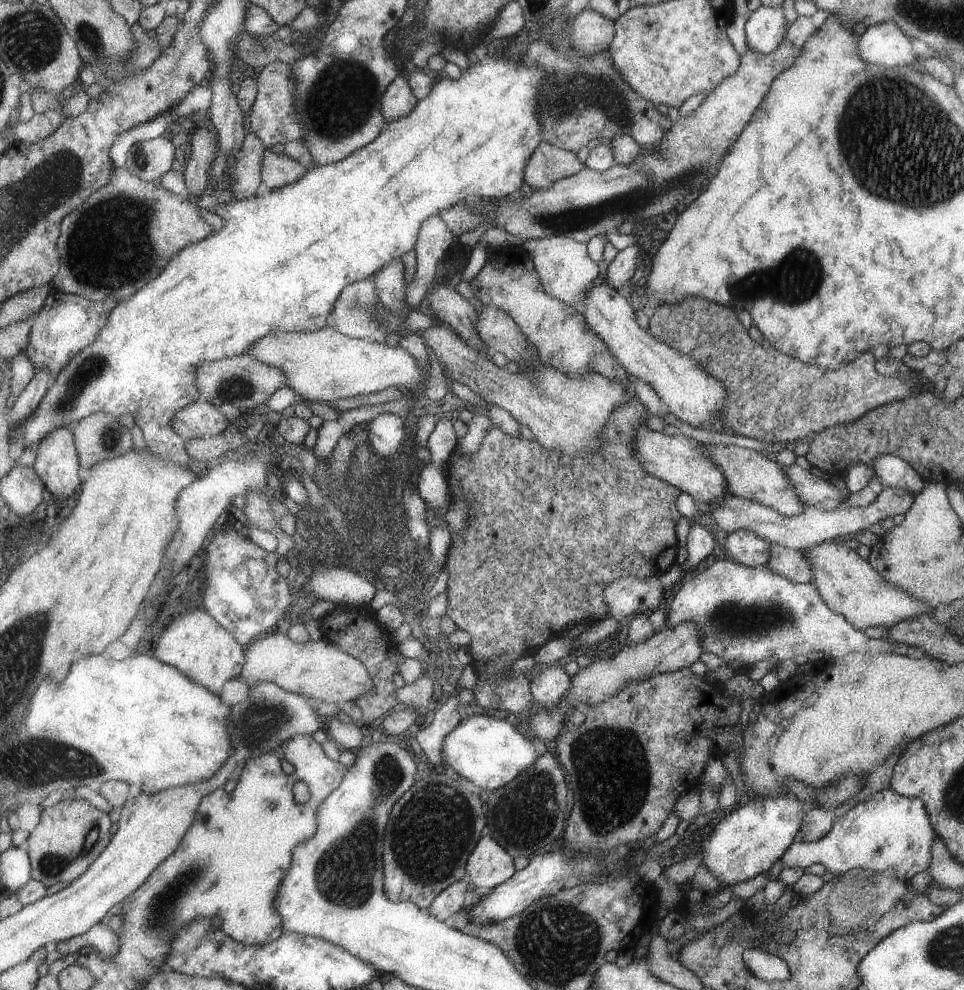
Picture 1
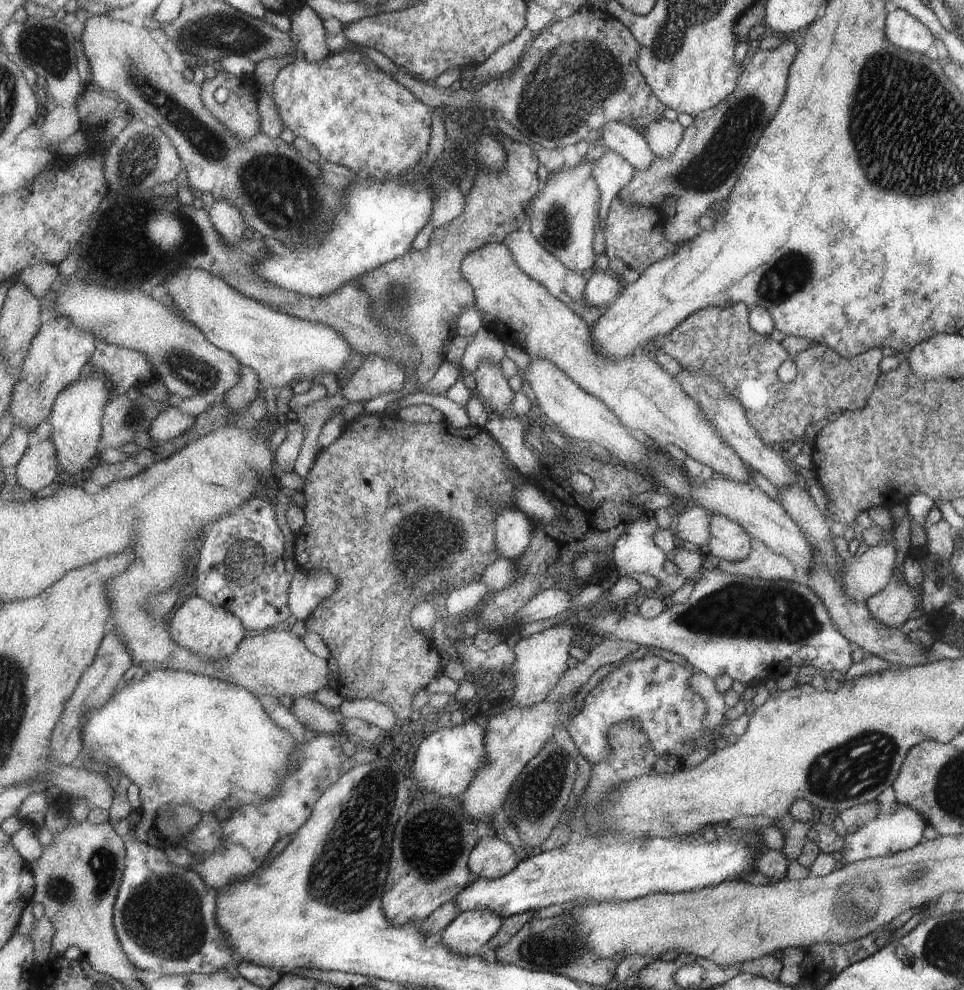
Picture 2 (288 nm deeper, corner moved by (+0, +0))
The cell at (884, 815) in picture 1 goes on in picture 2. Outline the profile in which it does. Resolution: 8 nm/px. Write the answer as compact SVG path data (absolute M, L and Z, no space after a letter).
M875 802L869 804L869 814L875 816L873 820L861 824L861 826L855 826L857 830L847 834L845 832L845 844L843 844L843 864L853 864L853 862L859 862L859 860L873 860L873 858L887 858L887 856L895 856L897 852L903 852L903 850L909 850L909 848L915 848L923 836L925 836L925 828L927 828L927 820L921 812L917 812L915 808L911 806L905 806L905 804L891 804L891 808L887 810L885 806L877 806Z

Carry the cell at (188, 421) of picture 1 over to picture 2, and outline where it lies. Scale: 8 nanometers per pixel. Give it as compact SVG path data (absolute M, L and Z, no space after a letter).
M169 406L167 410L163 410L157 416L157 420L153 422L149 434L153 436L155 442L163 442L165 444L165 442L171 442L171 440L183 436L185 432L189 432L195 426L197 420L199 420L199 414L191 416L191 414L181 412L175 406Z

